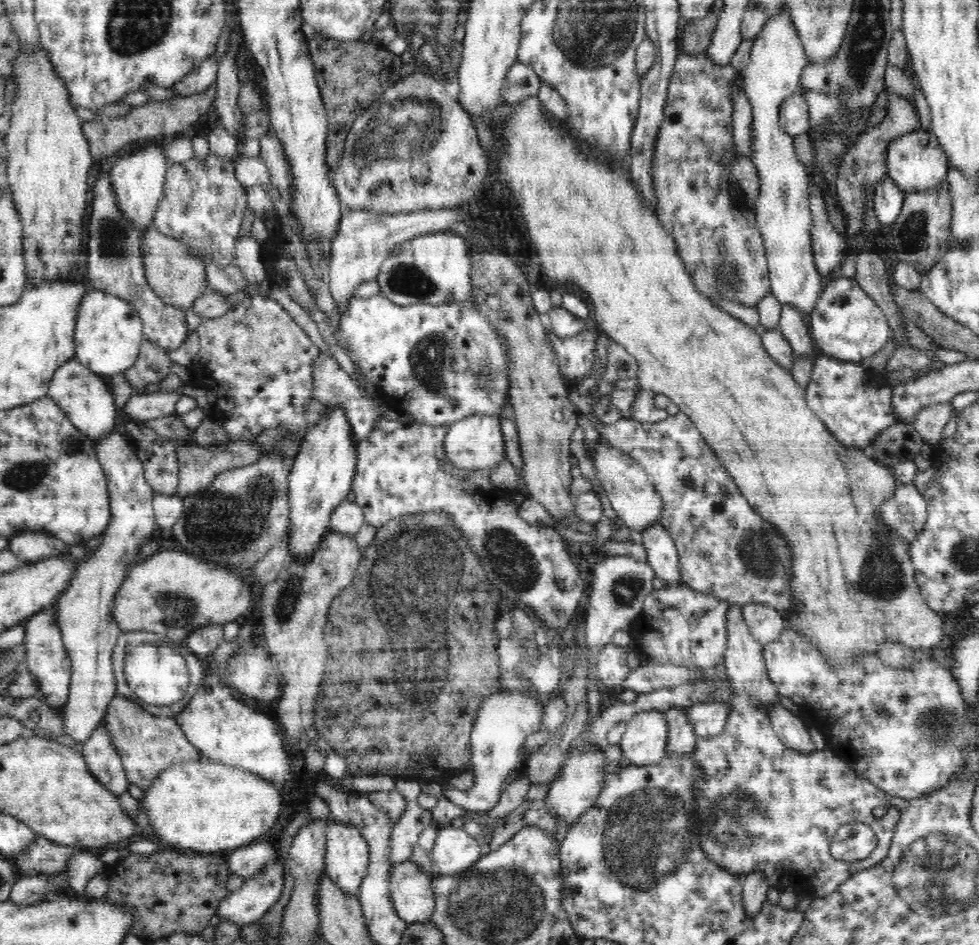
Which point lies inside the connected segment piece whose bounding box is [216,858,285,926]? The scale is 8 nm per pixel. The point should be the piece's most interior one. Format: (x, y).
(249, 904)

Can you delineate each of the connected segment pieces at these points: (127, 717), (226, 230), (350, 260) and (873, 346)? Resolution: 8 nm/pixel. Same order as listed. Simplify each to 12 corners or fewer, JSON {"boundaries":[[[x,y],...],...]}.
{"boundaries":[[[112,698],[104,721],[129,784],[202,759],[174,717]],[[234,162],[170,164],[152,228],[232,264],[247,206]],[[462,204],[399,215],[344,211],[329,246],[336,306],[400,243],[463,222]],[[854,279],[823,287],[810,311],[819,354],[855,364],[892,338]]]}

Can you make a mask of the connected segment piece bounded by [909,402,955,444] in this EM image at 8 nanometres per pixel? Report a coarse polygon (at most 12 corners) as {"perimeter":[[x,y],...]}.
{"perimeter":[[951,402],[924,408],[909,422],[923,442],[938,444],[955,409]]}

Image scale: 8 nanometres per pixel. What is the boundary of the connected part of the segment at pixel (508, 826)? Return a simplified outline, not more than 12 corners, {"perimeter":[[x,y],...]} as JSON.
{"perimeter":[[549,783],[532,785],[505,825],[477,840],[482,855],[497,850],[523,827],[550,835],[558,821],[544,802]]}

